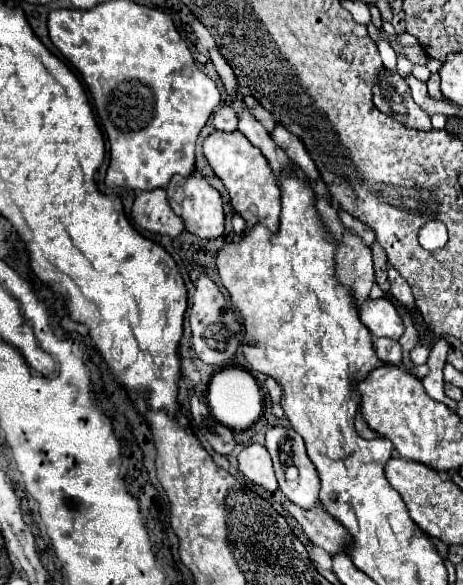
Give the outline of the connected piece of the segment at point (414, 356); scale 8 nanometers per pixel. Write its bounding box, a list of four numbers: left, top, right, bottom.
[410,345,428,365]

